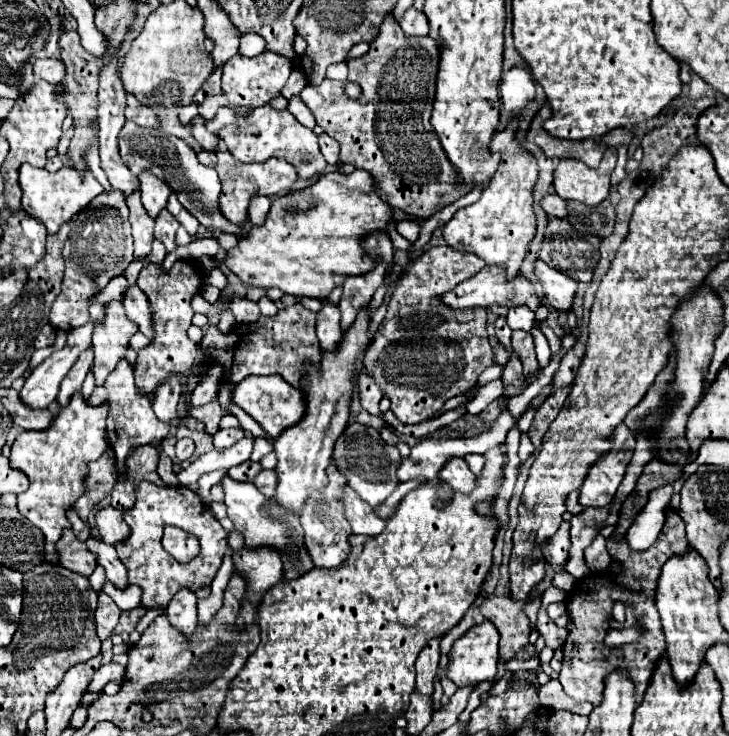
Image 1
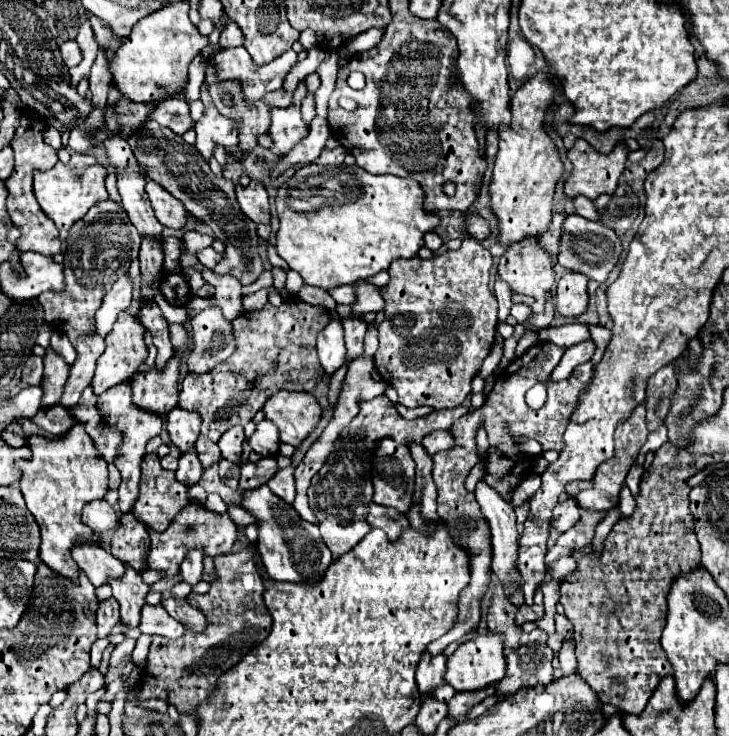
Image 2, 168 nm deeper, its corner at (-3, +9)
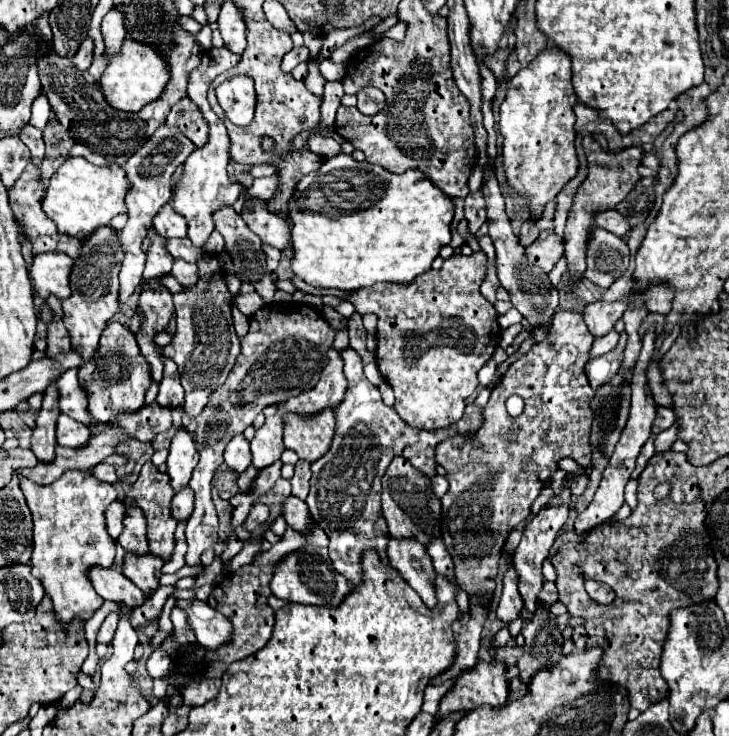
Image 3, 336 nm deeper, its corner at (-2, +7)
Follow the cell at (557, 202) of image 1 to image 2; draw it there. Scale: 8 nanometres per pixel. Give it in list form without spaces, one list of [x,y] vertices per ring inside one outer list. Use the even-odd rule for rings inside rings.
[[[576,196],[576,198],[572,198],[572,204],[574,204],[576,214],[584,216],[586,220],[598,220],[598,212],[596,212],[592,200],[588,200],[584,196]]]

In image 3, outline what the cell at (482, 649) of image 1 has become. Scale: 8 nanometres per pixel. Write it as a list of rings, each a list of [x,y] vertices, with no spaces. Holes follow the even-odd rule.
[[[477,662],[477,666],[461,674],[453,690],[441,700],[437,718],[447,718],[453,712],[469,712],[479,706],[503,706],[509,696],[509,680],[505,676],[505,666],[501,662],[487,664]]]

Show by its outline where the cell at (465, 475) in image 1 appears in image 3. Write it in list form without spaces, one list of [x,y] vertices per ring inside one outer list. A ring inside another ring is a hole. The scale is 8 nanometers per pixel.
[[[509,566],[503,578],[503,594],[497,606],[497,618],[509,624],[521,616],[521,610],[523,610],[523,600],[517,590],[517,572],[513,566]]]

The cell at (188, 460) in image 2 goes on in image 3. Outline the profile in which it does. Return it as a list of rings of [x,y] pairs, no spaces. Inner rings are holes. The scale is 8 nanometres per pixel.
[[[185,486],[179,494],[175,494],[171,502],[171,516],[177,522],[185,522],[191,516],[191,510],[193,510],[193,490]]]

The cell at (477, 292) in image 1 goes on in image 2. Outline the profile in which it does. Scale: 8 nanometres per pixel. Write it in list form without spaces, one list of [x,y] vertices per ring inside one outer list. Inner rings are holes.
[[[524,238],[506,248],[498,264],[498,274],[512,292],[534,296],[540,302],[544,302],[556,282],[550,258],[538,246],[536,238]]]

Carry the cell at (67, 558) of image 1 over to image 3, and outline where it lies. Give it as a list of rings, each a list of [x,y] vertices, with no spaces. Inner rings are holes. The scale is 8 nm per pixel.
[[[91,568],[89,570],[89,580],[95,588],[95,592],[103,600],[113,600],[113,602],[123,602],[129,608],[141,606],[147,596],[135,588],[135,584],[123,576],[121,572],[115,572],[115,568]]]

